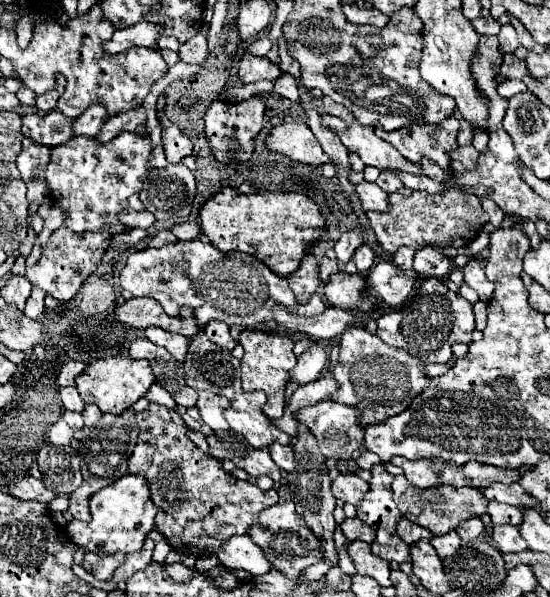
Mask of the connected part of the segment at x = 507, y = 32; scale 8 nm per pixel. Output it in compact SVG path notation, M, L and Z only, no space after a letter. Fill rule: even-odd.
M504 24L504 26L500 28L498 40L500 40L500 50L510 52L510 54L520 46L518 36L516 36L516 30L514 30L514 26L512 26L512 24Z

